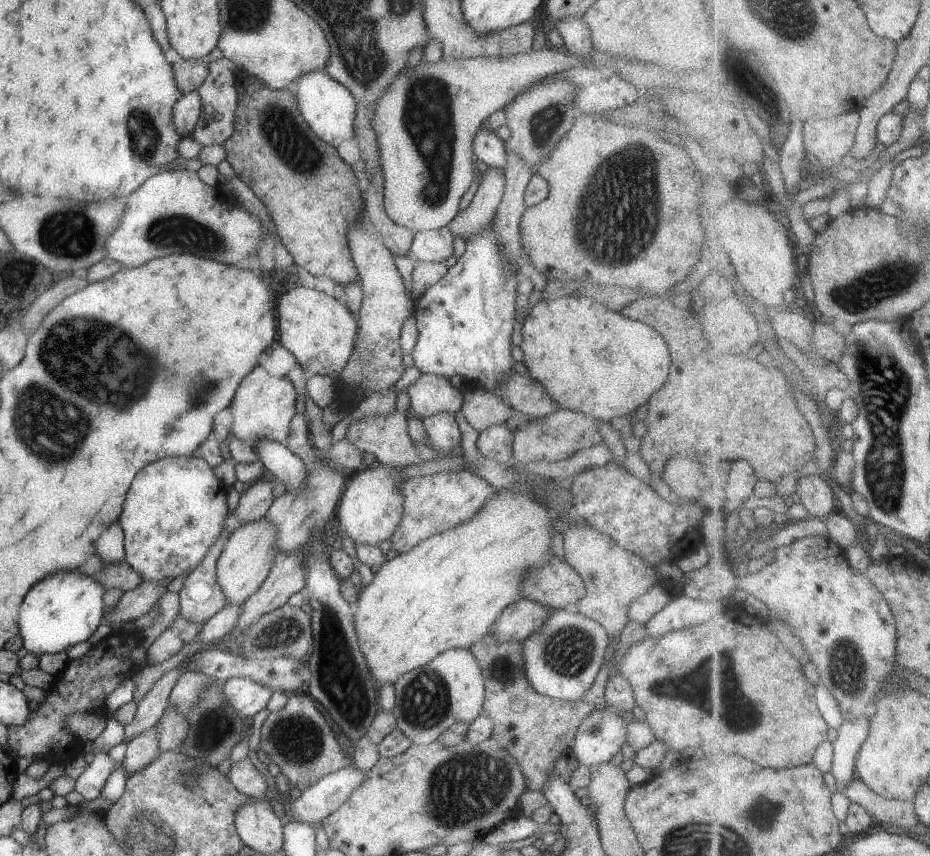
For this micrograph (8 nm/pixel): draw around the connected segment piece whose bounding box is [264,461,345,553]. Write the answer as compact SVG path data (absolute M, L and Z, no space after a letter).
M316 462L309 467L310 473L307 476L307 486L303 492L283 492L279 498L274 498L265 512L265 520L277 530L275 546L278 552L293 552L301 548L307 536L313 528L324 528L329 516L334 514L335 504L341 497L343 490L344 476L334 468L333 465L324 462Z

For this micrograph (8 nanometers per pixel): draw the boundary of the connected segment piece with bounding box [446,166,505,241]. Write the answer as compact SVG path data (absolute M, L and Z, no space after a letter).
M487 166L478 184L469 206L446 225L453 237L461 236L464 241L481 232L481 228L485 228L494 218L505 188L503 172Z

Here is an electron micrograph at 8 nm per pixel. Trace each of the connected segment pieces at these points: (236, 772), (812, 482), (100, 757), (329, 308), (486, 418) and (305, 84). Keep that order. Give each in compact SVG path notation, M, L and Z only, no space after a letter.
M247 758L230 764L226 778L239 793L255 799L265 799L268 790L266 781Z
M821 475L803 476L798 480L793 495L815 518L825 519L835 512L835 494Z
M95 752L93 760L86 764L85 769L75 779L73 791L83 797L83 801L91 801L97 798L104 786L107 777L117 766L107 753Z
M295 286L281 294L274 310L279 342L299 363L303 371L337 377L351 357L357 326L353 315L341 299L329 297L322 291Z
M483 388L467 390L462 400L461 414L473 430L481 433L489 426L504 424L514 411L491 391Z
M311 70L297 76L290 89L293 94L297 94L293 100L297 102L299 112L303 114L305 122L309 124L309 128L319 140L337 149L343 140L352 137L355 100L341 84L330 78L324 71Z

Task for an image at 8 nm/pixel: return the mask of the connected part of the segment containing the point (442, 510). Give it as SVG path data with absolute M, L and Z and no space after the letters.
M452 471L407 478L401 480L397 492L401 494L401 517L397 522L397 528L389 536L391 550L397 554L408 552L421 540L471 520L471 516L481 510L485 500L497 494L493 486L470 471Z

